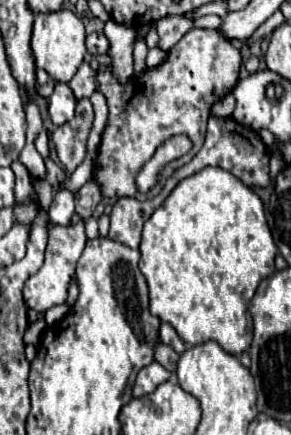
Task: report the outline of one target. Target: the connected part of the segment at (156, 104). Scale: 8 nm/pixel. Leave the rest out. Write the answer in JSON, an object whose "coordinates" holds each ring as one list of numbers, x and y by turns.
{"coordinates":[[191,29,173,49,169,49,167,59,161,65,145,69,127,83,119,83,113,77,109,55,91,55,89,65,95,71,97,89,105,95,109,107,109,119,101,133,93,169,93,179,101,185,103,197,139,197,135,177,153,157,157,147,175,135,187,135,193,141,191,151,173,161,167,175,161,175,161,181,143,195,143,199,153,199,163,189,167,177,201,149,215,99,223,99,239,79,241,53,223,39,217,29]]}

